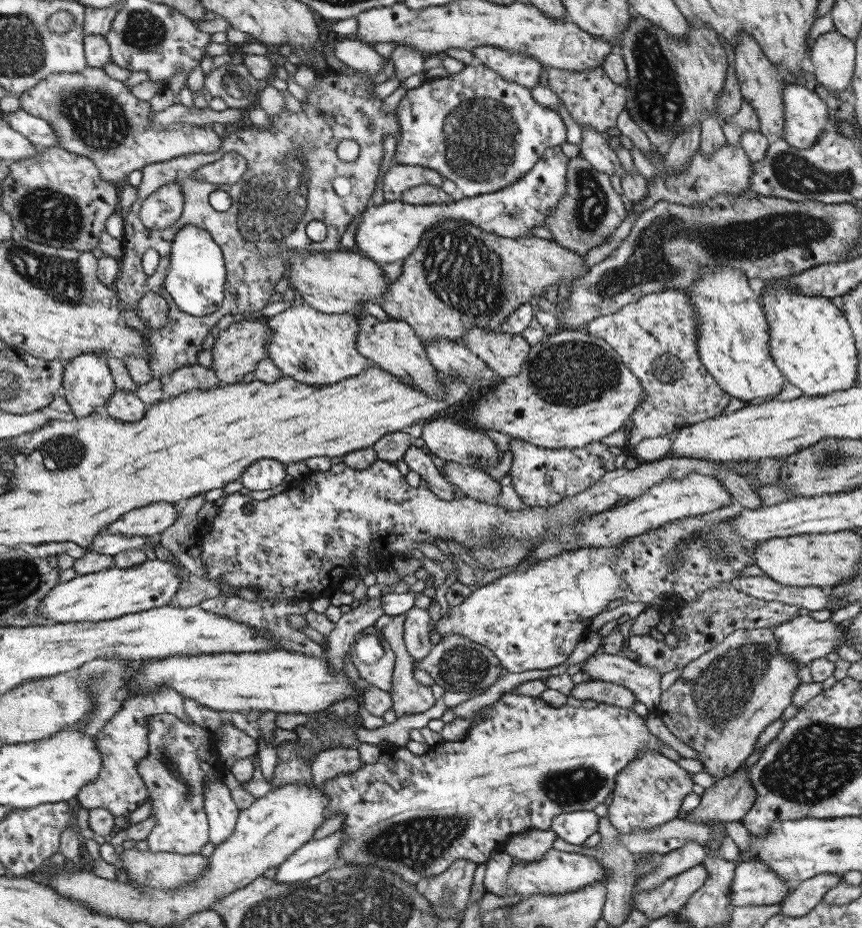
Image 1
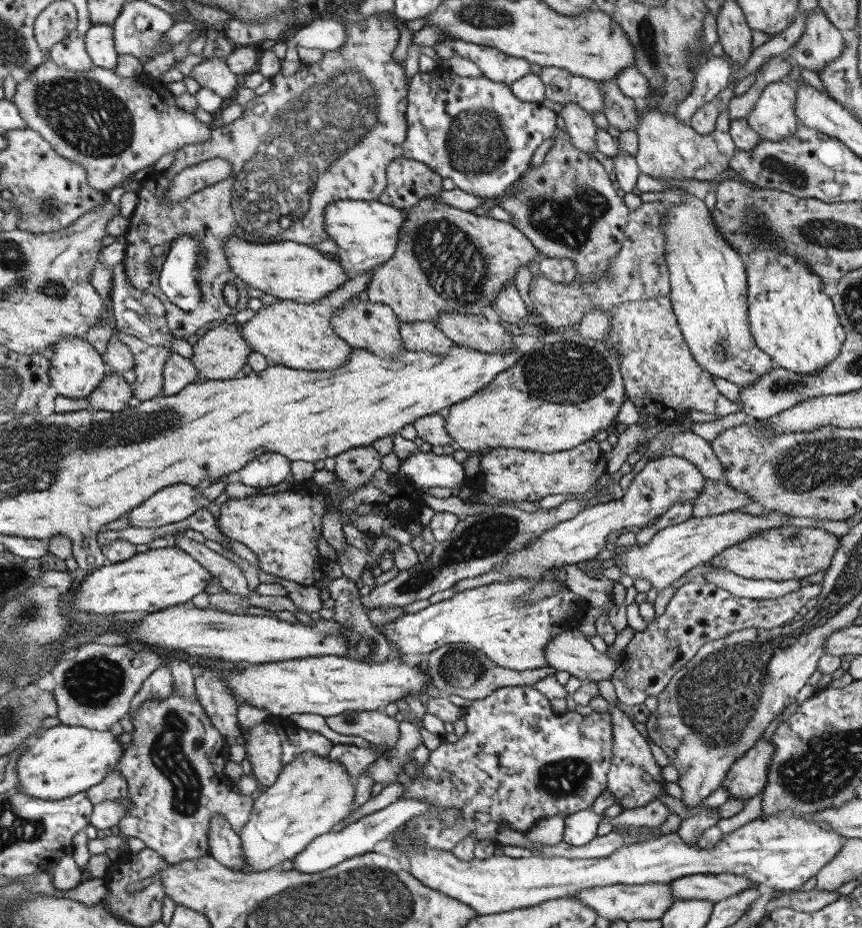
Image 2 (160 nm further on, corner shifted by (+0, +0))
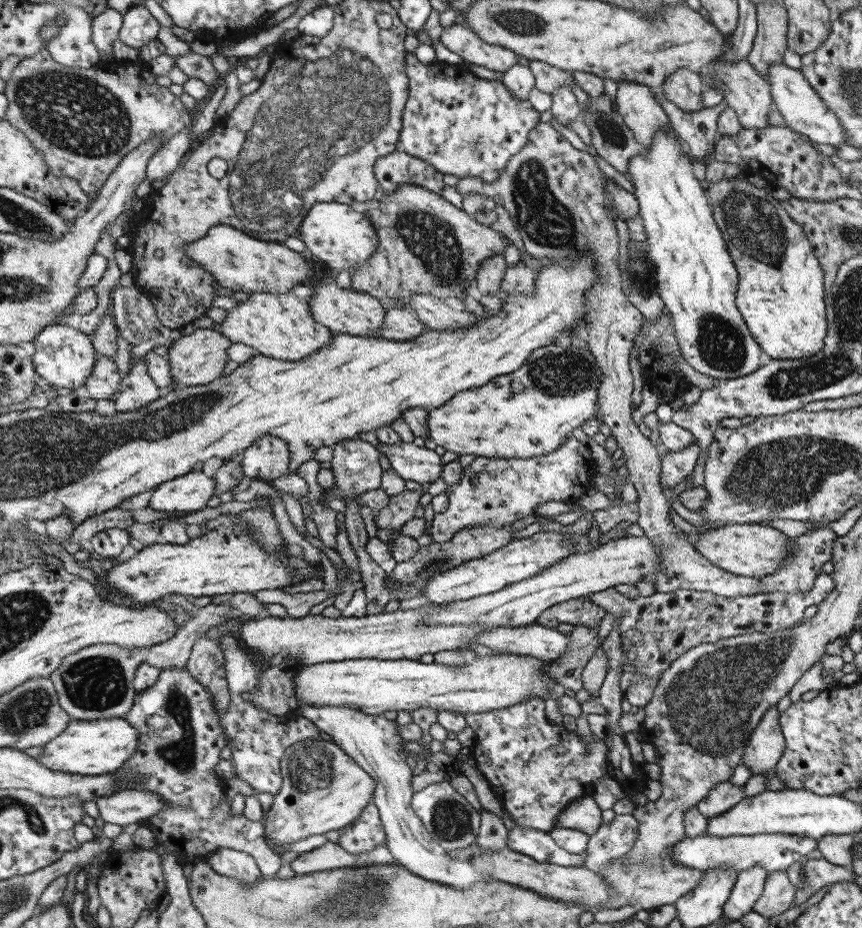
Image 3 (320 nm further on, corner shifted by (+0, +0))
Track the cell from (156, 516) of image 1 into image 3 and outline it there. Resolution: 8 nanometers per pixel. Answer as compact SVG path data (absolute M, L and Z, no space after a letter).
M193 468L182 477L163 482L153 490L148 505L153 510L169 513L195 512L204 508L213 495L213 477L203 475L201 468Z

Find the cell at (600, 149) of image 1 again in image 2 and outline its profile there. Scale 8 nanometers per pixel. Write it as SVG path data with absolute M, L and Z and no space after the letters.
M575 103L562 105L557 116L563 120L563 129L575 148L591 156L595 151L595 125L590 114Z

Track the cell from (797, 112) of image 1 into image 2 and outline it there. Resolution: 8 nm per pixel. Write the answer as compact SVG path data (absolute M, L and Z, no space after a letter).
M786 79L766 84L745 118L750 129L771 142L790 135L799 126L793 114L795 91Z

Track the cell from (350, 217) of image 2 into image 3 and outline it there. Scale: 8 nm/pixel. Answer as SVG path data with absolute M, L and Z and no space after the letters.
M319 202L311 206L299 224L299 236L296 238L303 242L309 254L325 262L335 274L342 270L349 274L359 270L377 246L377 235L367 217L351 210L351 206L347 204L335 202Z

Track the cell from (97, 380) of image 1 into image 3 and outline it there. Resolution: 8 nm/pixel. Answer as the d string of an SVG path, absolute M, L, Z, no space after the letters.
M55 323L43 329L33 344L35 351L32 358L35 361L36 372L56 387L58 392L67 392L85 385L94 373L99 353L91 336L73 326Z

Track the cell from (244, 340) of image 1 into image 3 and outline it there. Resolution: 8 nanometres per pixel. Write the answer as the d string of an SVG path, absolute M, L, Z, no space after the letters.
M196 328L190 334L182 334L167 349L167 361L171 377L170 389L199 386L223 376L222 370L227 359L227 348L231 342L219 331L209 328Z

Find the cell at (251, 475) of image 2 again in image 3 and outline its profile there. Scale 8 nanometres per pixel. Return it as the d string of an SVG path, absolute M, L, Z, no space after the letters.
M263 435L241 452L243 474L245 477L269 482L287 473L289 455L289 449L280 438Z

